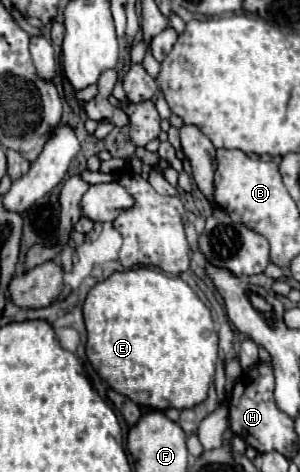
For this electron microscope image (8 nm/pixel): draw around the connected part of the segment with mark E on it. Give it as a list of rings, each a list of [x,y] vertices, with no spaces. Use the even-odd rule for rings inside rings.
[[[135,267],[113,273],[89,291],[83,305],[83,317],[87,327],[89,363],[113,391],[129,397],[141,407],[157,411],[167,411],[171,407],[179,411],[191,409],[205,401],[207,389],[215,379],[217,333],[211,311],[185,281],[153,267]]]

